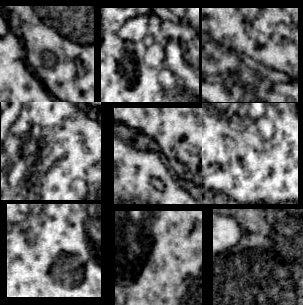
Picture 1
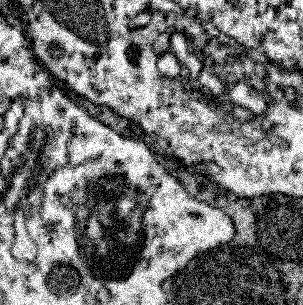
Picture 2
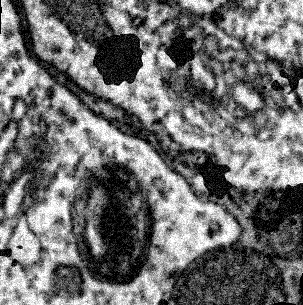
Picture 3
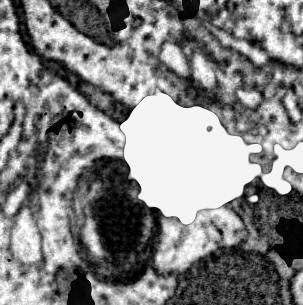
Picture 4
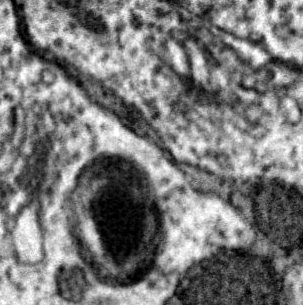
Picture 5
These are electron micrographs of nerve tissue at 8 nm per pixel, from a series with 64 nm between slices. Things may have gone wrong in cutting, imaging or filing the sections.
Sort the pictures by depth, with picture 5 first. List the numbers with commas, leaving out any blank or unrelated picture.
5, 4, 3, 2, 1

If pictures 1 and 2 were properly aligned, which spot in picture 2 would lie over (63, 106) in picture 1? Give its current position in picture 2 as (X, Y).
(63, 110)

